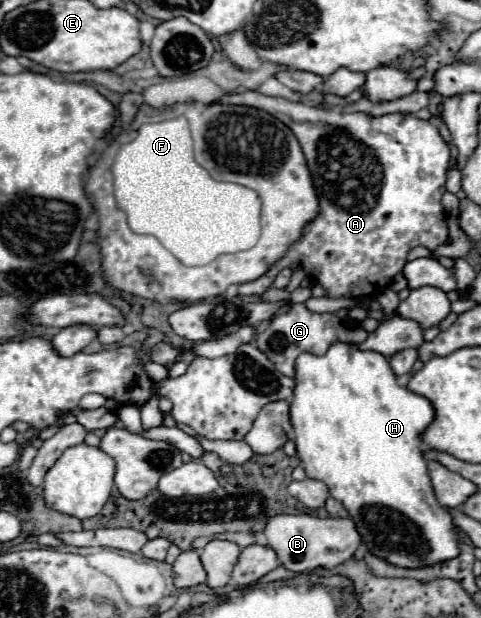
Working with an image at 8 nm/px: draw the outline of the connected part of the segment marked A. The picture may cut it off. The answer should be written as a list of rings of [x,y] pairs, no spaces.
[[[257,90],[225,94],[215,102],[259,108],[273,114],[283,124],[287,124],[303,148],[321,206],[319,216],[307,224],[301,240],[289,248],[289,254],[283,260],[271,266],[271,270],[261,278],[239,286],[241,296],[261,296],[273,284],[275,276],[283,268],[291,266],[301,266],[303,270],[307,270],[307,274],[313,276],[315,282],[325,286],[329,296],[333,298],[377,296],[381,290],[389,286],[393,276],[401,272],[411,248],[415,246],[437,248],[447,240],[449,230],[447,230],[445,210],[441,206],[441,196],[445,192],[449,146],[441,138],[439,128],[429,120],[421,120],[411,114],[387,114],[387,116],[369,116],[363,112],[347,114],[337,108],[319,108],[319,106],[309,106],[305,102],[265,96]]]

